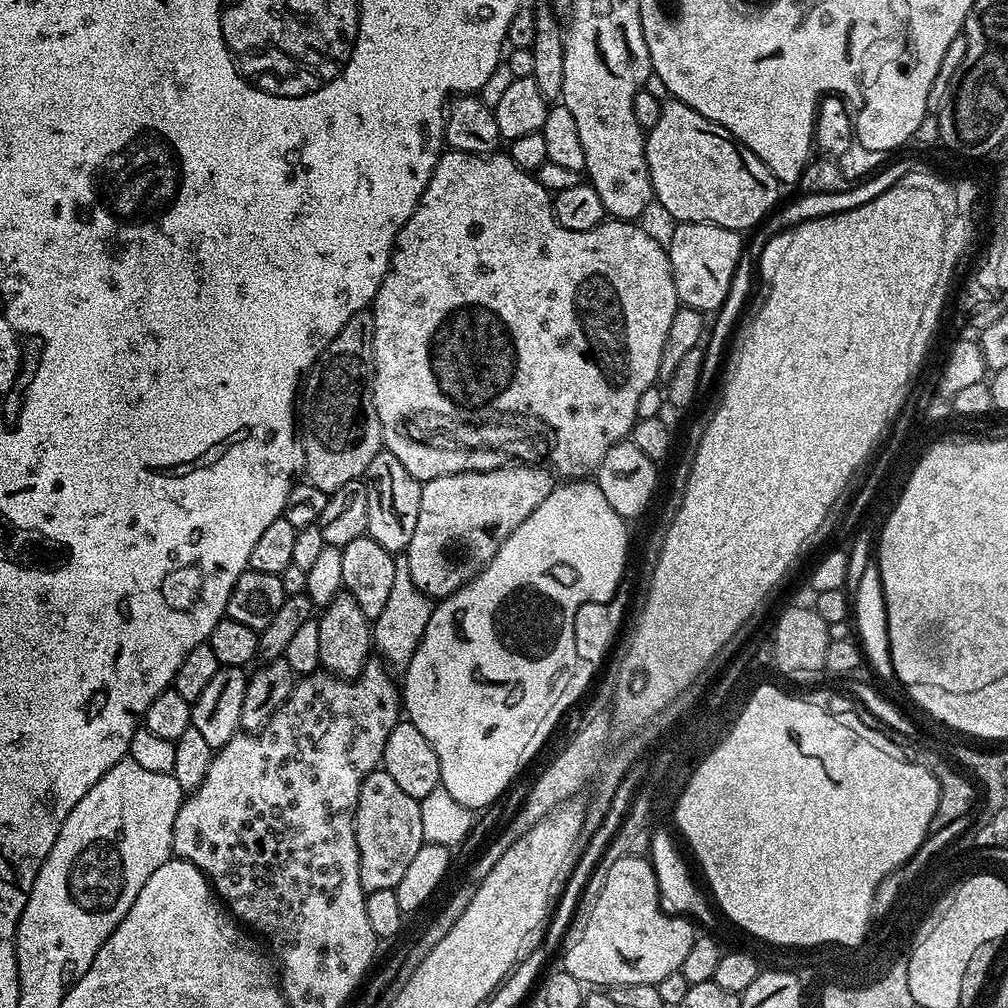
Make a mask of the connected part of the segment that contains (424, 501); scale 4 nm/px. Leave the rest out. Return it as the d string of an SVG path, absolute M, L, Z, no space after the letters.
M512 462L485 472L450 473L421 483L418 526L414 526L406 559L413 580L425 596L451 596L473 580L509 534L551 494L553 473L547 467L528 464Z

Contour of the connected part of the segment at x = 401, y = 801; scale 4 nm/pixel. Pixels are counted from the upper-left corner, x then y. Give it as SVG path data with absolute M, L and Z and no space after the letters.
M383 770L371 772L362 782L356 803L356 841L360 855L360 881L365 893L390 890L402 882L414 854L426 843L422 834L420 801L410 798Z

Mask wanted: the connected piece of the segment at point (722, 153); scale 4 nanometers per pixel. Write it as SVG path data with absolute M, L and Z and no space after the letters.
M669 99L661 107L658 123L647 129L644 149L655 203L660 203L673 216L673 221L685 224L717 224L743 233L744 228L754 227L764 215L767 217L777 207L776 199L782 193L782 185L775 174L722 126L710 122L710 118L698 114L698 110L686 106L680 100Z

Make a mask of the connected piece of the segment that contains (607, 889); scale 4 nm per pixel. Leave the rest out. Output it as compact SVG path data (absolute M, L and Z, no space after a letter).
M627 856L612 860L609 865L604 872L600 889L595 889L590 918L586 921L586 930L582 930L582 938L578 938L576 945L563 949L563 971L574 974L574 978L578 978L585 986L658 985L662 978L666 978L666 974L680 971L682 962L686 962L690 946L694 946L697 929L692 929L694 924L691 919L673 916L660 905L660 891L651 859Z

